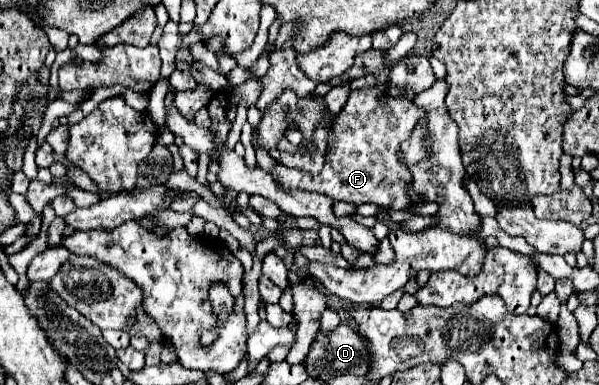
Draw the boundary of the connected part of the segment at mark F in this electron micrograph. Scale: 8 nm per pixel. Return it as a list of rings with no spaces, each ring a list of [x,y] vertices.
[[[383,83],[369,89],[357,89],[351,91],[347,105],[343,105],[333,125],[333,133],[329,137],[329,155],[319,175],[311,177],[305,171],[289,169],[277,163],[267,151],[257,151],[257,163],[261,169],[275,173],[275,179],[283,191],[316,191],[345,203],[375,203],[391,209],[409,209],[411,199],[403,189],[407,183],[411,183],[411,173],[397,159],[397,151],[399,143],[409,139],[411,129],[423,115],[425,111],[417,109],[411,99],[385,99]]]

